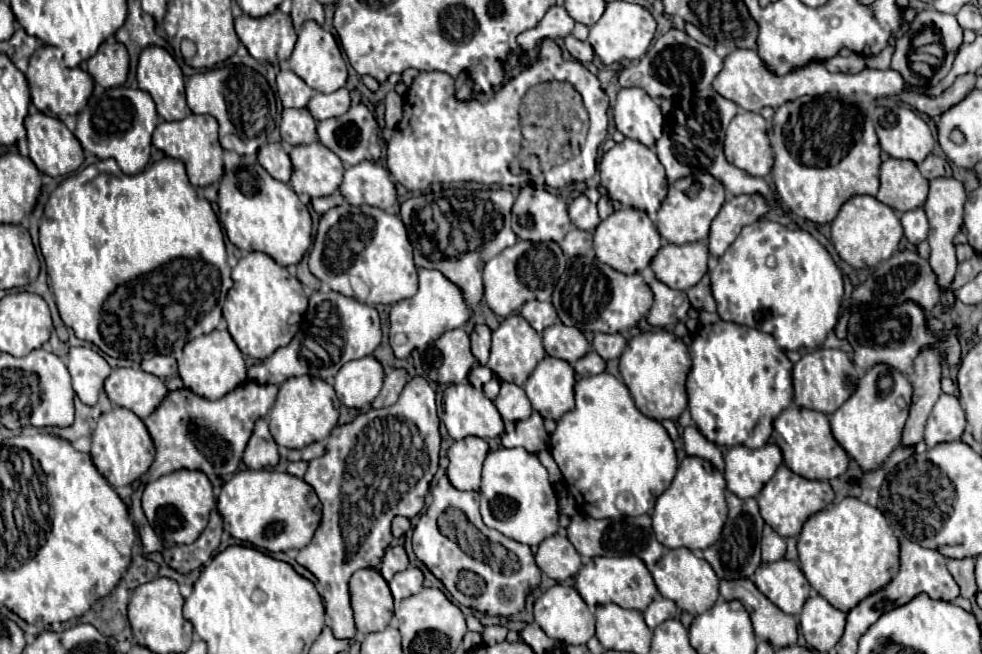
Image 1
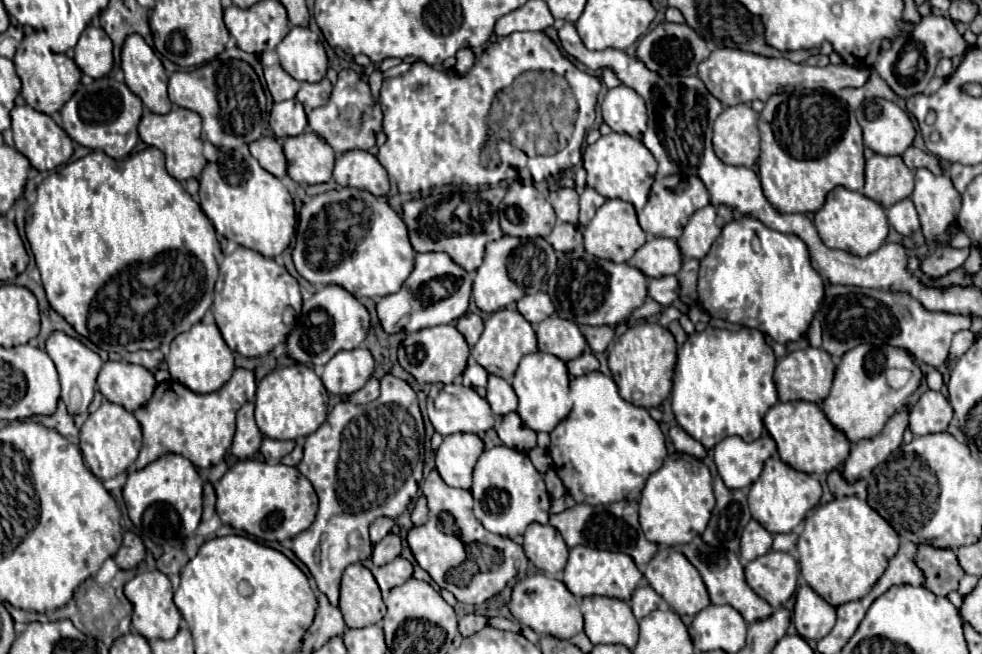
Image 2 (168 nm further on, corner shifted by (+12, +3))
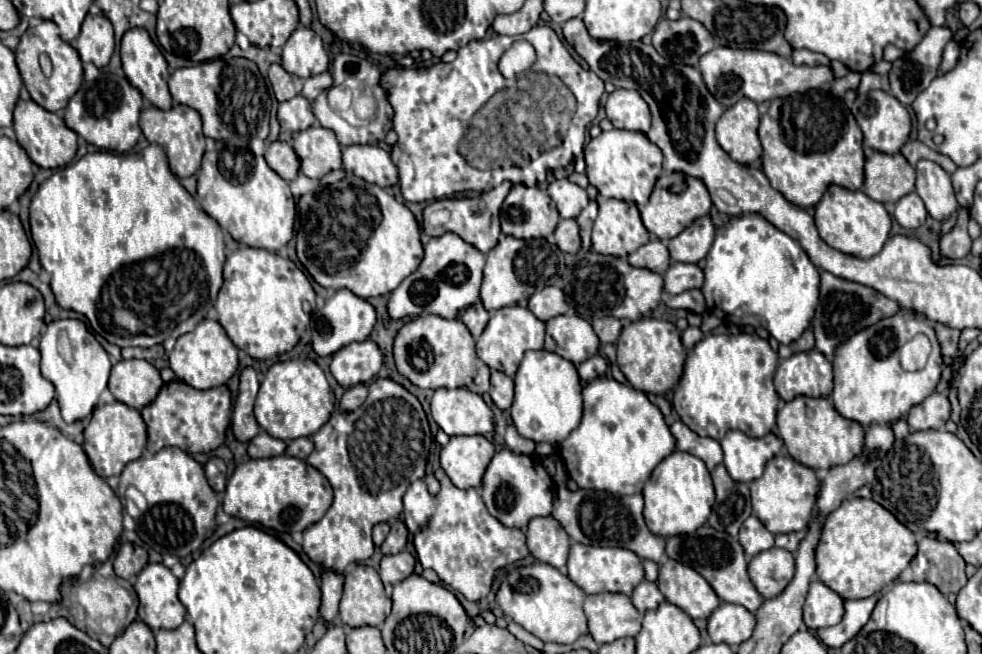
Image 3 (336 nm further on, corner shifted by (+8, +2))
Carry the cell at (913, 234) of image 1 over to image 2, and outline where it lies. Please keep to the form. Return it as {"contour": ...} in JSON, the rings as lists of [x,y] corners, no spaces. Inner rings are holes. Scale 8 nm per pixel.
{"contour":[[[904,199],[896,205],[892,205],[888,211],[886,211],[886,217],[888,217],[888,223],[904,237],[910,237],[914,231],[920,229],[920,221],[918,221],[918,215],[916,215],[916,207],[912,203],[912,199]]]}

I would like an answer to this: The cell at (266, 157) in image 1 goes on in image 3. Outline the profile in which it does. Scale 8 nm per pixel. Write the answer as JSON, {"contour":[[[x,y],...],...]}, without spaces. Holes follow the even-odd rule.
{"contour":[[[280,140],[272,142],[272,144],[268,146],[264,158],[268,160],[268,166],[270,166],[278,176],[282,176],[284,180],[290,182],[290,180],[294,180],[294,178],[298,176],[300,160],[298,160],[298,156],[296,156],[296,152],[294,152],[294,148],[292,148],[290,144],[280,142]]]}

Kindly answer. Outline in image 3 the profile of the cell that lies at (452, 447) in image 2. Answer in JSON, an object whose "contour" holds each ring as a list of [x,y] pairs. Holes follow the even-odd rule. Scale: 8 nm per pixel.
{"contour":[[[452,436],[440,452],[440,462],[456,488],[476,488],[494,456],[494,446],[484,436]]]}

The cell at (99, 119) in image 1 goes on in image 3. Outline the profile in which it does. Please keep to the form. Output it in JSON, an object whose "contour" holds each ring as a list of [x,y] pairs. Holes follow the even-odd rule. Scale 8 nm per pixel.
{"contour":[[[100,74],[94,82],[84,82],[76,96],[66,106],[64,122],[86,142],[110,150],[110,152],[130,152],[140,136],[138,116],[142,110],[142,94],[126,78],[114,74]]]}

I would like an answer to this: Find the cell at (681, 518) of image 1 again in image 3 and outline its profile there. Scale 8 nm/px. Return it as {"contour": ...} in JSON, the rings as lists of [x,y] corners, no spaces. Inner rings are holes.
{"contour":[[[674,450],[652,470],[650,478],[644,484],[642,494],[644,494],[646,526],[650,528],[652,534],[664,538],[688,534],[706,524],[714,504],[714,486],[704,462],[680,450]]]}

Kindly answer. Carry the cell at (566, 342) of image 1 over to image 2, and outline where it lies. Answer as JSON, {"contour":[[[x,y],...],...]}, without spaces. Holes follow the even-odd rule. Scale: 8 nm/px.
{"contour":[[[548,317],[536,325],[538,349],[562,361],[576,359],[586,349],[586,339],[578,325],[560,317]]]}

